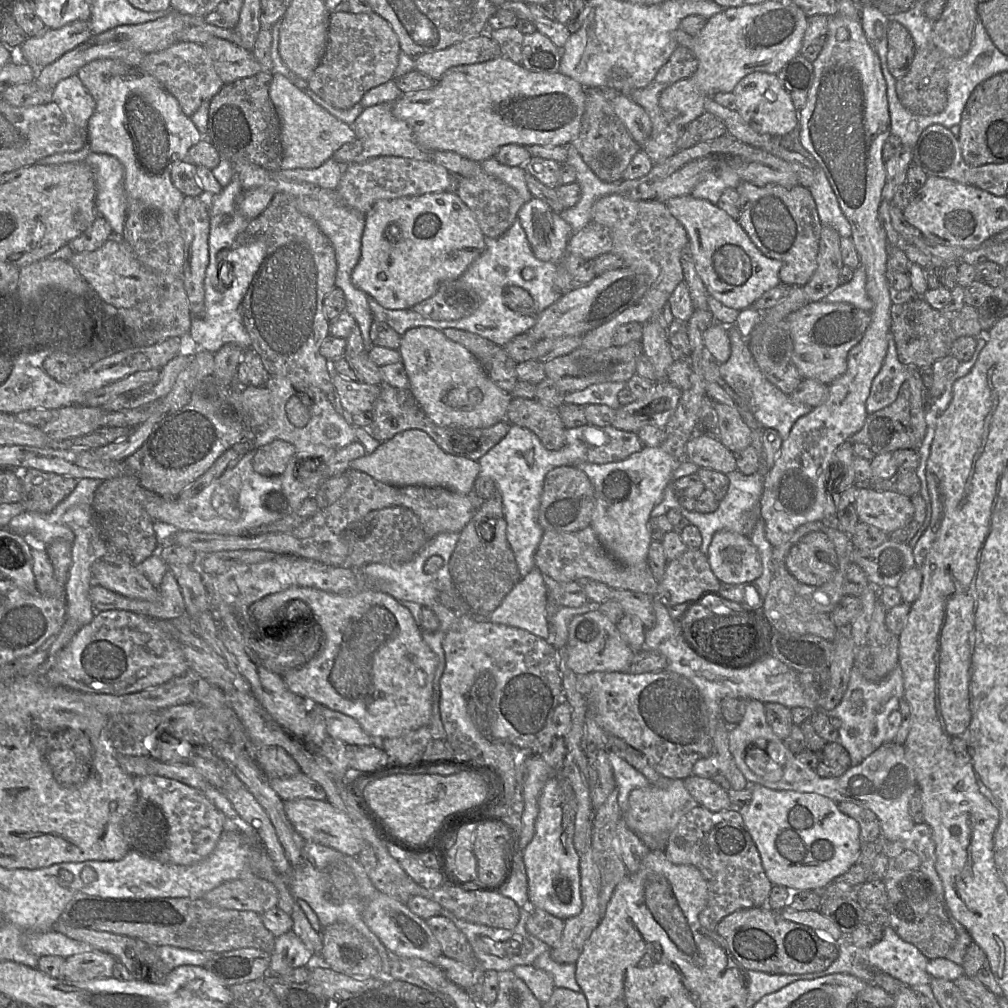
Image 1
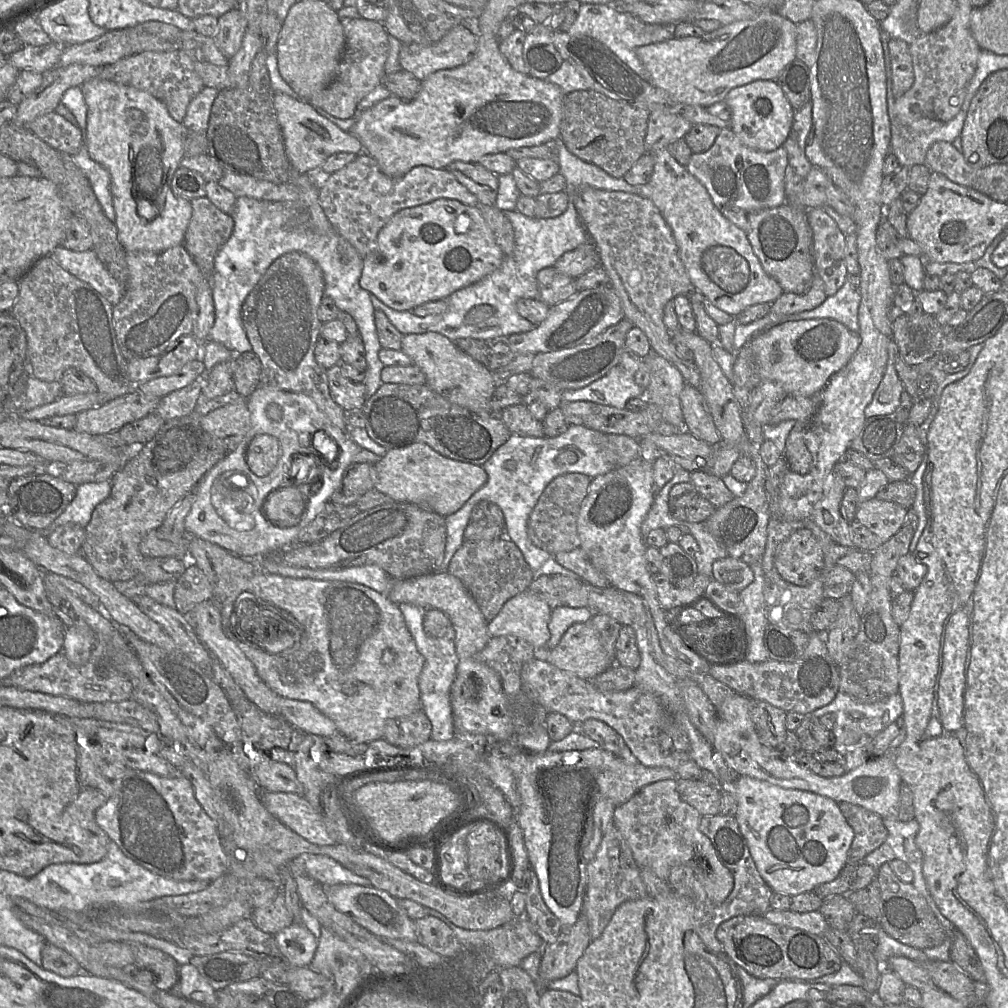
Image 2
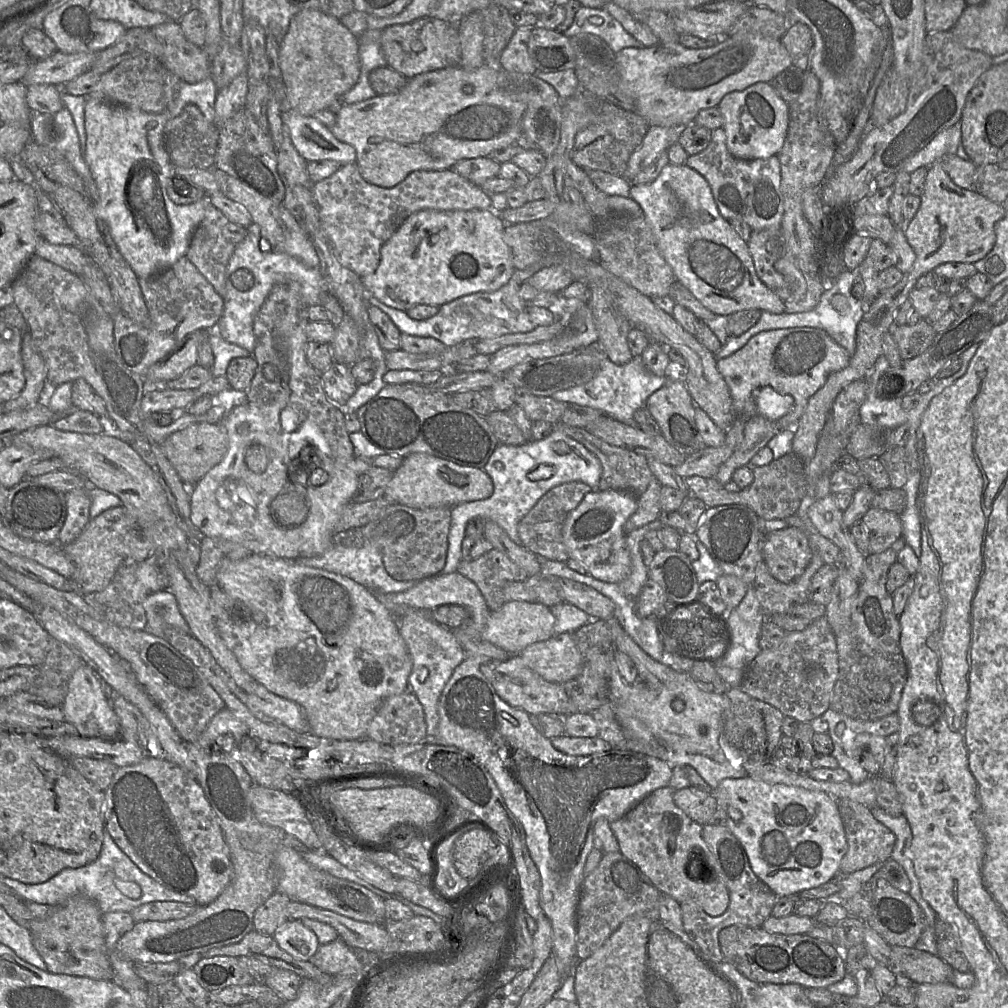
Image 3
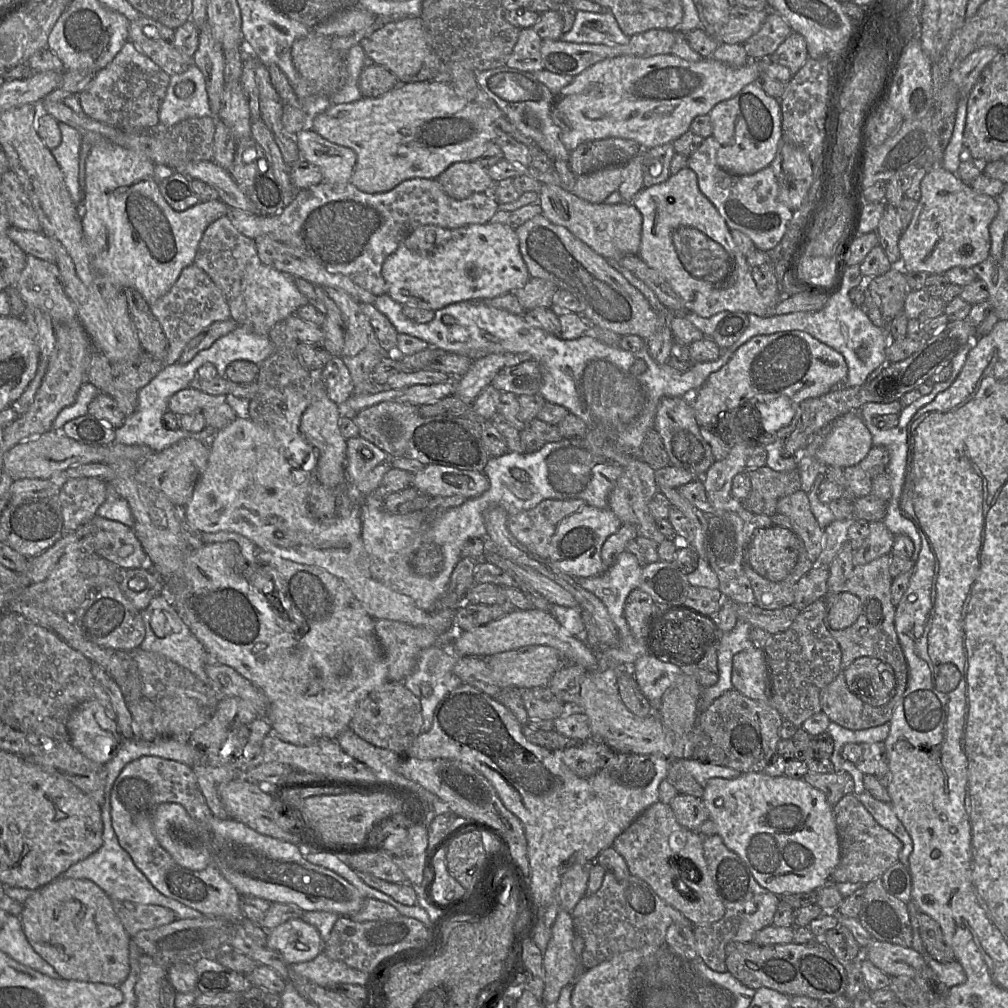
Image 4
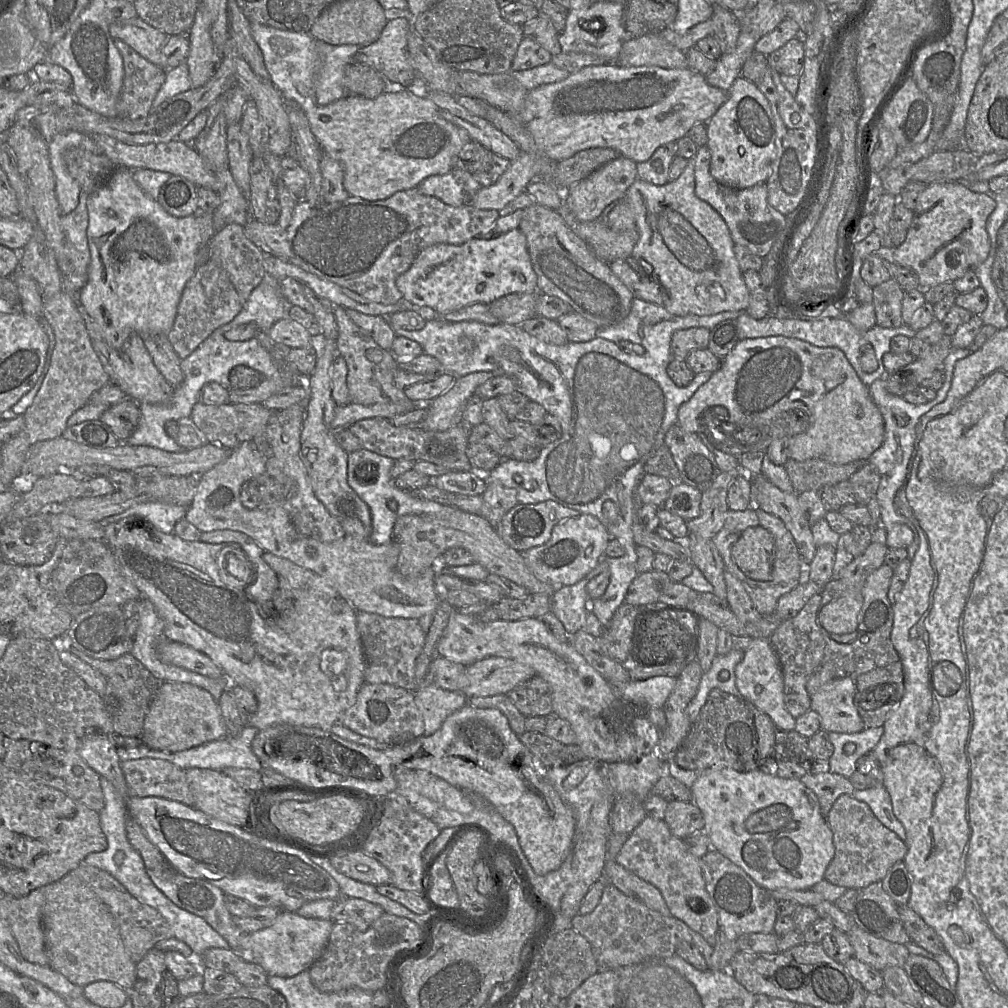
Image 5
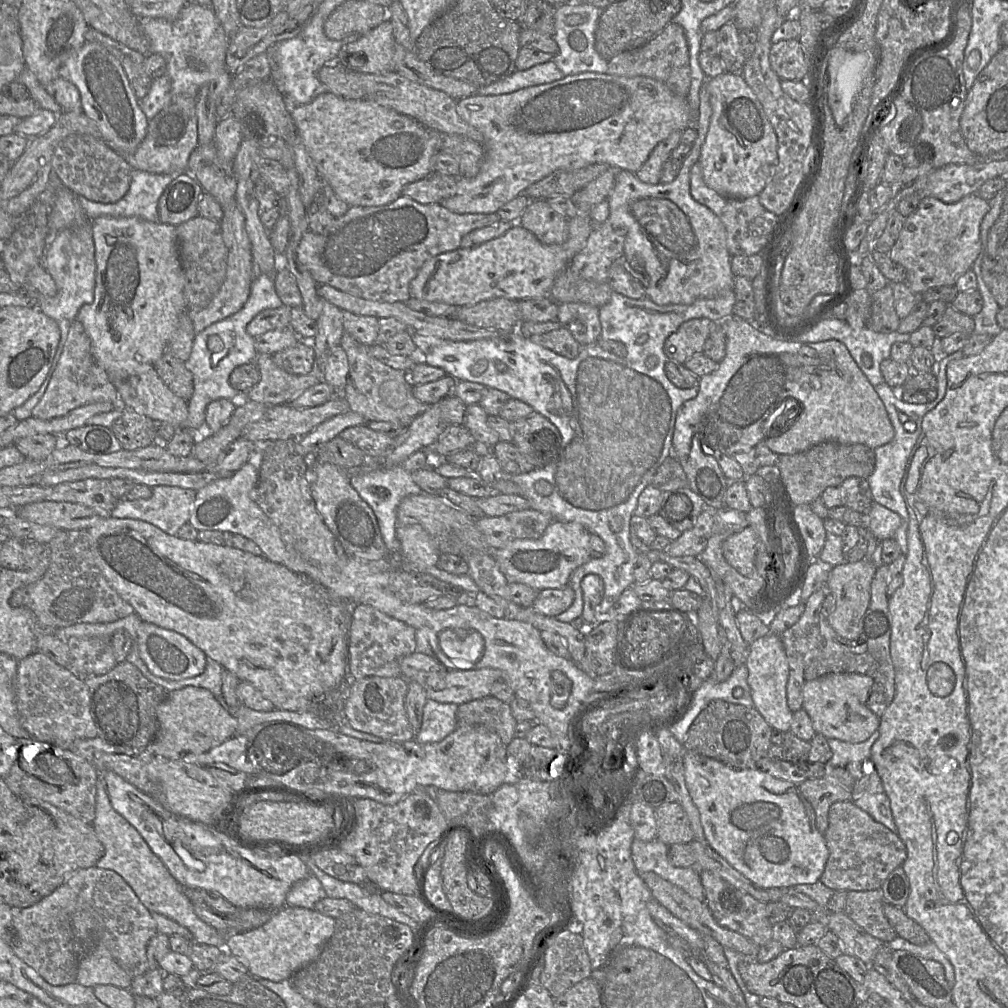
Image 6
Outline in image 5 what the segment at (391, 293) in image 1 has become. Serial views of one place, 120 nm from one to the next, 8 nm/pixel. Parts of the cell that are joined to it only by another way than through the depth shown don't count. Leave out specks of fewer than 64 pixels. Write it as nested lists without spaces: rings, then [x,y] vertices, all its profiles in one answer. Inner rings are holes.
[[[520,229],[494,237],[475,237],[461,245],[435,244],[422,250],[410,269],[399,275],[396,286],[403,298],[417,306],[433,309],[438,316],[474,303],[490,304],[512,293],[533,293],[538,290],[538,278],[533,269],[527,240]]]

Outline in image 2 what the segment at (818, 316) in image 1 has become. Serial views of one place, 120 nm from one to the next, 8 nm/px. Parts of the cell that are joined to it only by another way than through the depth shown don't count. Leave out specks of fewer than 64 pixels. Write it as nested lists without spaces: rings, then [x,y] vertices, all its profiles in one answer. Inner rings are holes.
[[[821,318],[783,322],[758,333],[749,343],[761,380],[778,383],[787,395],[812,397],[826,386],[833,374],[849,362],[859,347],[860,336],[838,321]]]

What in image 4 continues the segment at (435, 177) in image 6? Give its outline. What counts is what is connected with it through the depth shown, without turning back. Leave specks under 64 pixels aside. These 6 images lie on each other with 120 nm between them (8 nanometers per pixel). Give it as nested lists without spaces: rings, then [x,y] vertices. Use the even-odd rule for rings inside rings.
[[[475,161],[454,163],[436,179],[445,193],[457,200],[468,198],[475,193],[483,193],[494,183],[487,168]]]

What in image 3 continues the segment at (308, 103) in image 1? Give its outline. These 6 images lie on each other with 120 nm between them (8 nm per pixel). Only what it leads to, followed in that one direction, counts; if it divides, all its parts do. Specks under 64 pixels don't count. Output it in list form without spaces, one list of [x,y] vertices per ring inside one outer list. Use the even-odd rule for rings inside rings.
[[[285,109],[283,121],[293,145],[306,161],[334,160],[341,165],[356,161],[355,148],[336,139],[330,129],[314,116],[303,116]]]

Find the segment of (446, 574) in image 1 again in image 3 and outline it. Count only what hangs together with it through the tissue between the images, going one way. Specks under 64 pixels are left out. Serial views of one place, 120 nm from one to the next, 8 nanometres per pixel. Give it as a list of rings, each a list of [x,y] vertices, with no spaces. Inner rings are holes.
[[[406,611],[397,619],[400,634],[412,658],[412,671],[408,677],[408,690],[413,692],[423,707],[426,733],[435,737],[439,723],[438,702],[442,691],[456,667],[464,660],[465,652],[457,642],[452,629],[437,624],[430,611]]]

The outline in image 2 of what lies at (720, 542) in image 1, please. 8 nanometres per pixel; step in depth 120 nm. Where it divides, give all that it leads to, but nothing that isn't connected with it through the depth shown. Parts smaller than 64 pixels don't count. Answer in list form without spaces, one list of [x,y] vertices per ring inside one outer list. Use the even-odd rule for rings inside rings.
[[[726,556],[713,563],[712,578],[727,589],[740,592],[754,580],[754,574],[745,562]]]

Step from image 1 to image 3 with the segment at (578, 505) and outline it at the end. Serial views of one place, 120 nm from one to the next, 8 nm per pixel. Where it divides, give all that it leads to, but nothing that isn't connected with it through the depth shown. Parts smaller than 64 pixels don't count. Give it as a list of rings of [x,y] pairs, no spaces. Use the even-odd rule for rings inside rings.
[[[578,481],[564,483],[549,490],[518,523],[518,534],[522,545],[539,558],[559,562],[570,559],[563,542],[564,522],[569,513],[576,509],[586,494],[591,491],[592,488],[589,485]]]

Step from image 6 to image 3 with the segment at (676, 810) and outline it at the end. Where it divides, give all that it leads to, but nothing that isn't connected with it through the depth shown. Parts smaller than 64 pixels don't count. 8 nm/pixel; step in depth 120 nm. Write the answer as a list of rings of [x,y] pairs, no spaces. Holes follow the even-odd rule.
[[[694,787],[674,791],[673,800],[688,817],[702,826],[707,824],[717,809],[717,802],[712,793]]]

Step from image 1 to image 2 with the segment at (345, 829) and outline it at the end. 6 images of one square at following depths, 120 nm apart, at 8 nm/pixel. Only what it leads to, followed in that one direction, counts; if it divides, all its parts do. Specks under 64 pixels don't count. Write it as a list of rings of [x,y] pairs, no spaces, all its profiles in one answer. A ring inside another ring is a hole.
[[[259,789],[266,810],[293,832],[315,845],[334,845],[321,815],[302,796],[295,793]]]

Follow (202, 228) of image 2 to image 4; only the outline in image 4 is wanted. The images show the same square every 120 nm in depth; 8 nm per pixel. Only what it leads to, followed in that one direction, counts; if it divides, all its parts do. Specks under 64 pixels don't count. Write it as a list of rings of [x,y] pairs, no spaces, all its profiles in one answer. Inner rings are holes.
[[[223,216],[212,222],[204,231],[193,261],[193,264],[206,272],[211,280],[221,290],[230,309],[231,317],[229,319],[234,320],[238,325],[245,323],[247,319],[243,279],[247,265],[254,258],[259,258],[255,241],[240,233],[233,226],[231,221],[226,216]]]

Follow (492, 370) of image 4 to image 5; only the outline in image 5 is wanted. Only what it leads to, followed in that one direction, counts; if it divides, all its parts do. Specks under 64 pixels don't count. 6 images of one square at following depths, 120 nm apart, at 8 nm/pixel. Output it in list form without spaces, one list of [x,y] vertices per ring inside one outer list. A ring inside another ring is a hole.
[[[485,371],[456,377],[446,391],[426,403],[428,416],[422,427],[427,430],[445,431],[463,423],[462,415],[468,399],[491,377],[493,374]]]

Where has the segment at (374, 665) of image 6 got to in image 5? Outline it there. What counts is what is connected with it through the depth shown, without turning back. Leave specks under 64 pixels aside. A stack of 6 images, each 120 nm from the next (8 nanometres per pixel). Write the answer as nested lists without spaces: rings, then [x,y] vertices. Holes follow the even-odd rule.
[[[357,611],[356,619],[366,659],[365,683],[390,684],[411,692],[417,690],[416,661],[426,641],[426,634],[422,630],[419,620],[389,618],[363,611]]]

